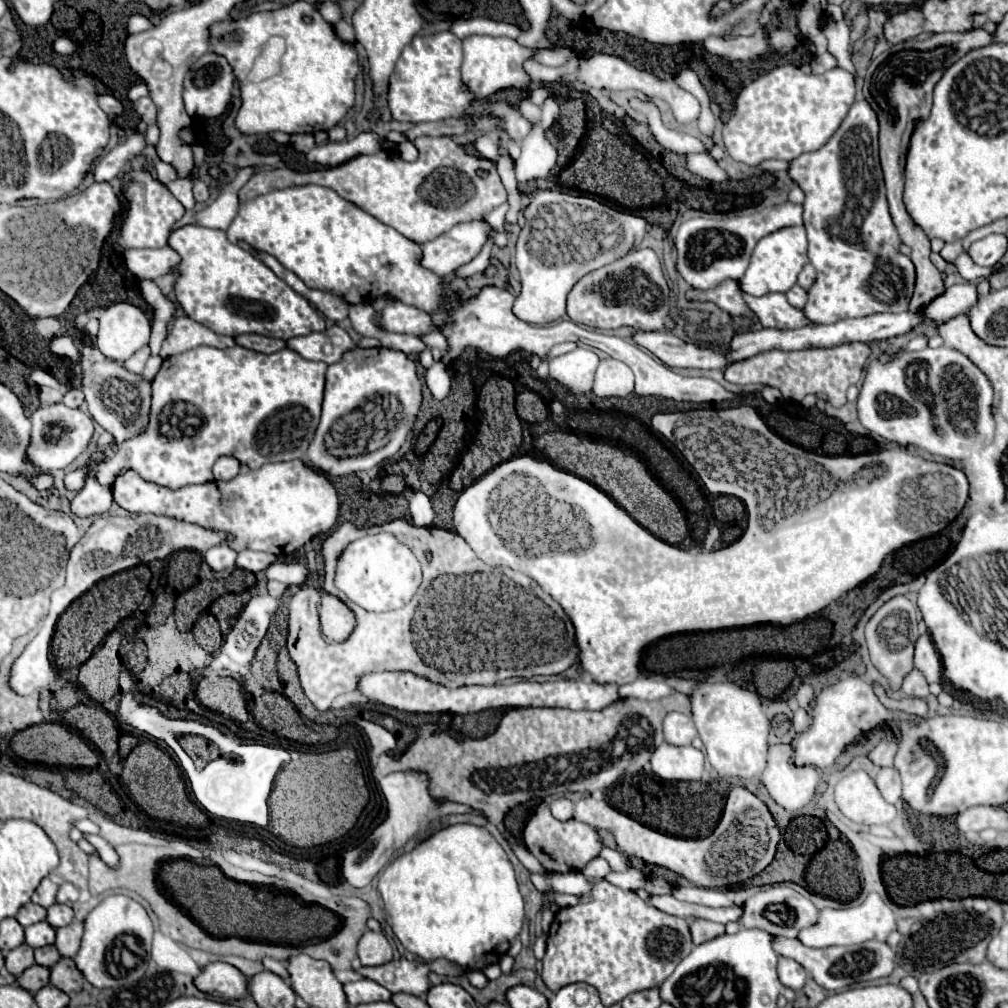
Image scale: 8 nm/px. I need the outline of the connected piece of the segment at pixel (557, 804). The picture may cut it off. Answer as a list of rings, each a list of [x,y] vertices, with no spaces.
[[[565,797],[555,799],[555,801],[551,801],[551,813],[553,813],[557,819],[561,819],[561,821],[571,819],[571,817],[573,817],[573,803],[571,803],[569,799],[565,799]]]

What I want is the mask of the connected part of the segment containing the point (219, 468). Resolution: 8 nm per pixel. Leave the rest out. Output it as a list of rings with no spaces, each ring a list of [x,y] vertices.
[[[219,457],[213,465],[213,477],[215,479],[229,479],[229,477],[235,477],[239,473],[239,461],[235,457]]]

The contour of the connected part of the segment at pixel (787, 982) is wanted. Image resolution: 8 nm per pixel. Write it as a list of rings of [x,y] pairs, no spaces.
[[[779,957],[777,975],[785,987],[791,987],[795,991],[801,989],[805,985],[805,979],[807,979],[807,971],[797,961],[787,959],[787,957]]]

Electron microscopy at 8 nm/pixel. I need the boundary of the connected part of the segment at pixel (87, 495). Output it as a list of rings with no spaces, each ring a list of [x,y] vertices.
[[[87,479],[85,487],[75,495],[71,501],[71,511],[77,517],[91,517],[91,515],[103,515],[109,511],[113,503],[111,489],[99,485],[95,479]]]

